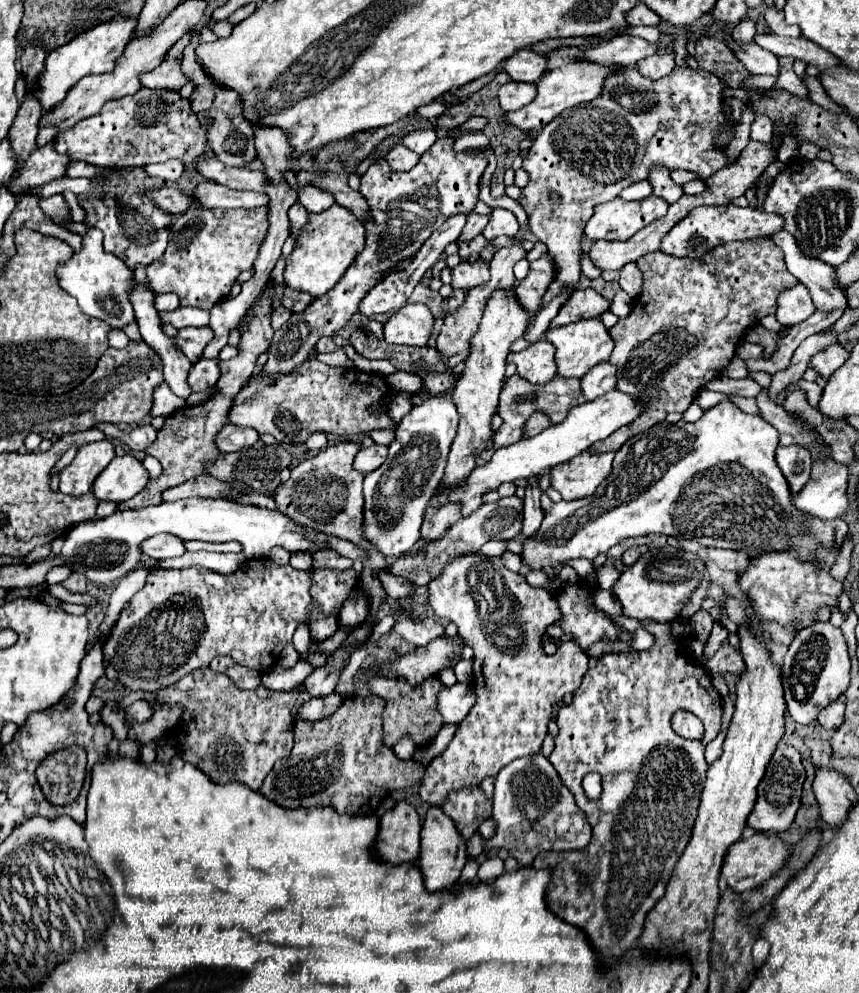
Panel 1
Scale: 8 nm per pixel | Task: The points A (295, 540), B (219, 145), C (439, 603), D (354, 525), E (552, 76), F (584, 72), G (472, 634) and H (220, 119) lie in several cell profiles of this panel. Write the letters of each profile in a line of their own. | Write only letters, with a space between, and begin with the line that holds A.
A
B H
C G
D
E F

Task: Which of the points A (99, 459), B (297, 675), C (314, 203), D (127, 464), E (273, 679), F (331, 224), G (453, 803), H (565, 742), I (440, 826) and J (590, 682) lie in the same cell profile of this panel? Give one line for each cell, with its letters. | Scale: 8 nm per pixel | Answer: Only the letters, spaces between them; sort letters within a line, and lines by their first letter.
A
B E
C
D
F
G
H J
I

